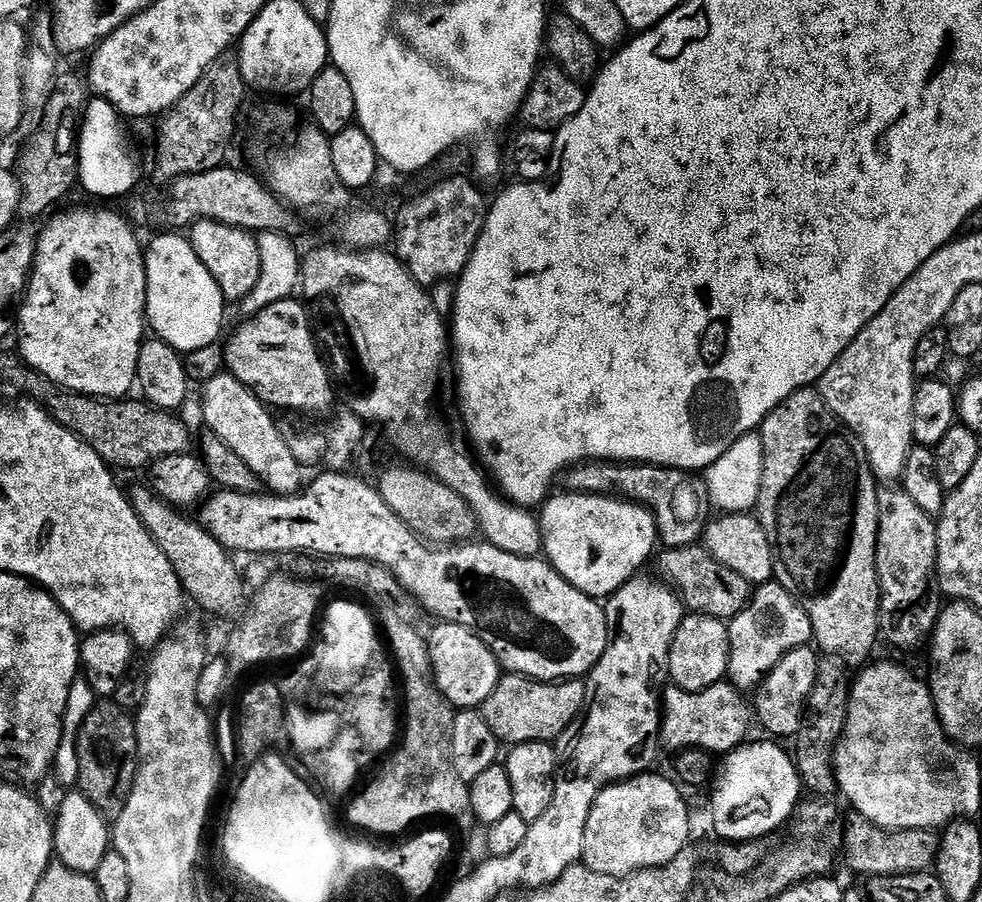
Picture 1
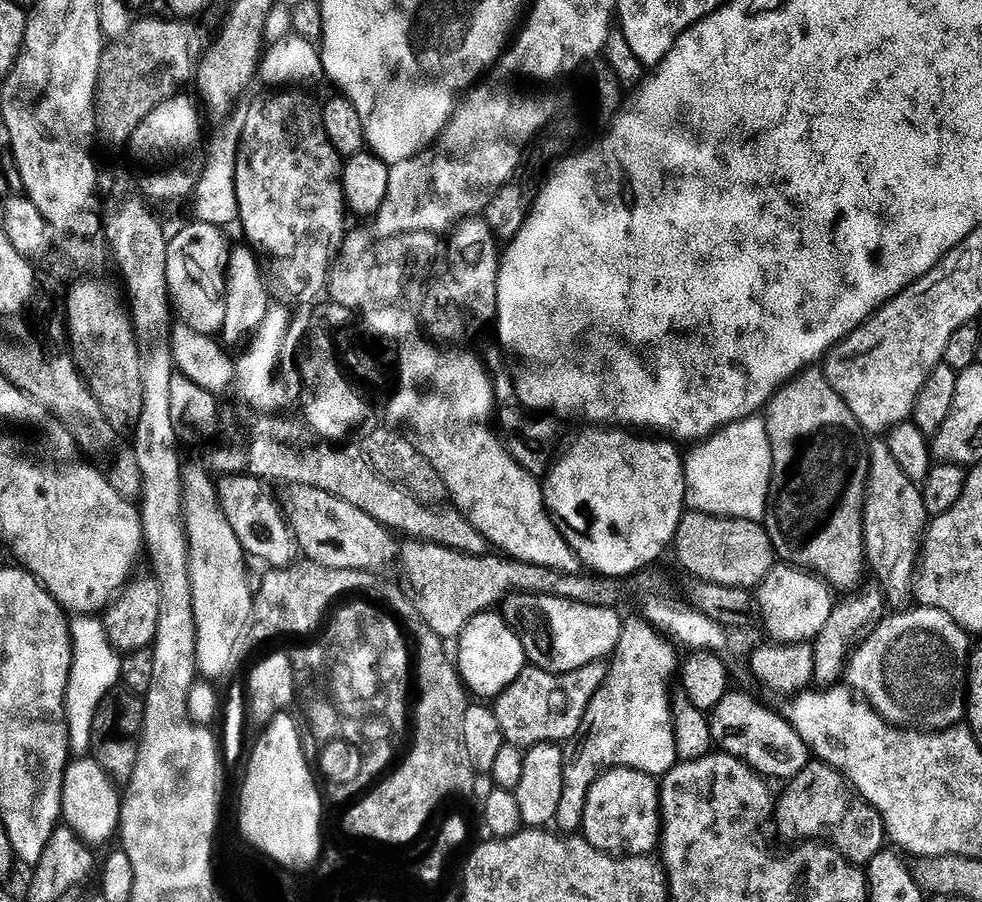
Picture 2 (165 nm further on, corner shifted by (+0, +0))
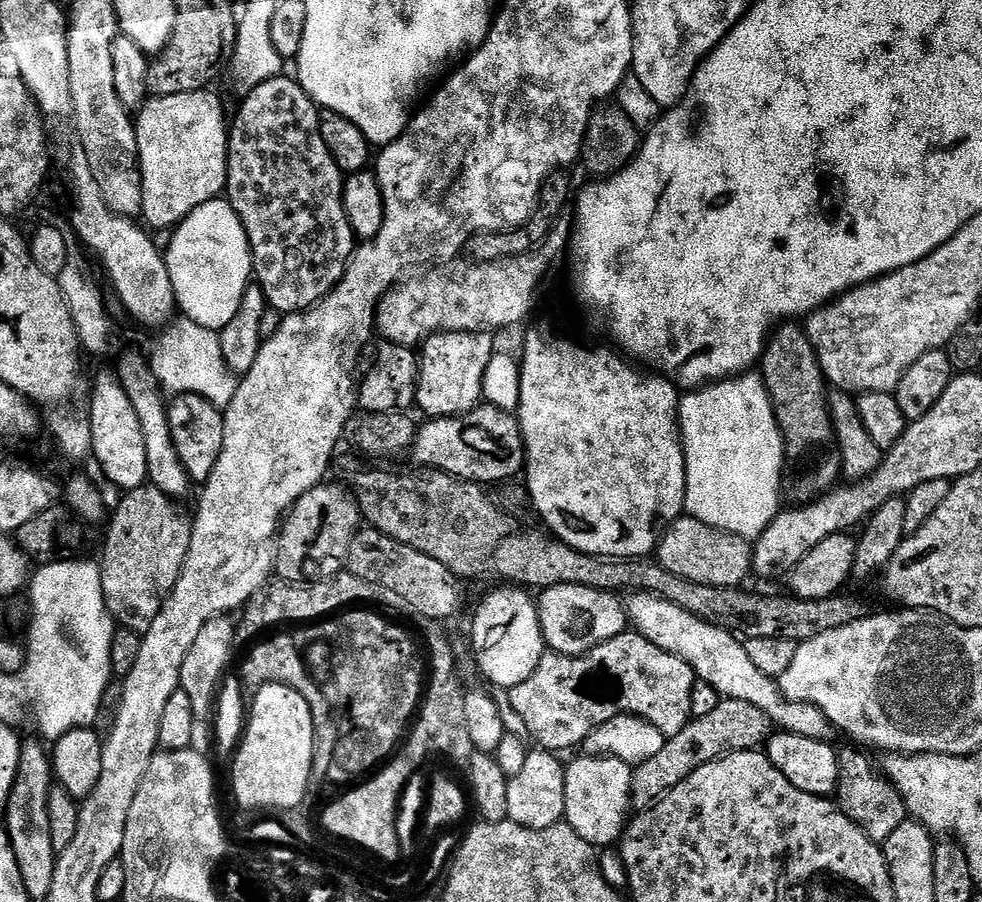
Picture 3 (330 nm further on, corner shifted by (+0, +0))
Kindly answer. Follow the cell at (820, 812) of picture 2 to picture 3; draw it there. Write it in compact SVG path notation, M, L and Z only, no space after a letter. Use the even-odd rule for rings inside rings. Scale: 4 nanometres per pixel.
M859 747L856 748L840 748L838 752L838 782L834 793L835 803L841 812L846 814L846 818L850 818L850 822L854 822L862 831L868 835L871 840L883 842L890 838L890 834L894 834L894 830L898 830L898 826L902 826L904 820L909 819L908 808L904 804L904 795L892 785L892 781L883 775L879 767L872 765L872 760Z

